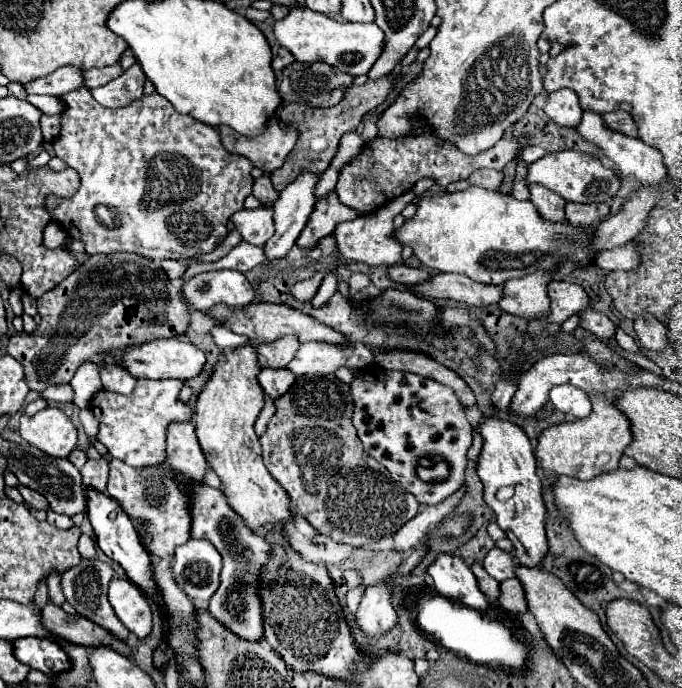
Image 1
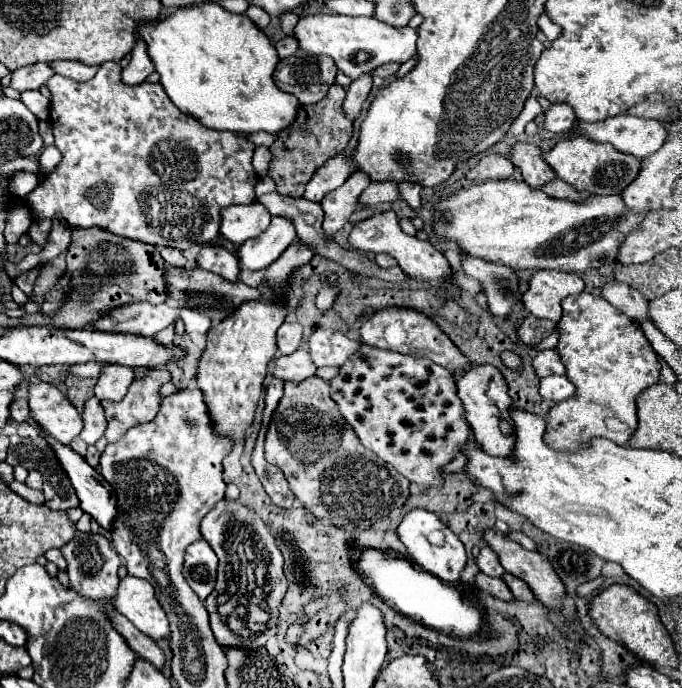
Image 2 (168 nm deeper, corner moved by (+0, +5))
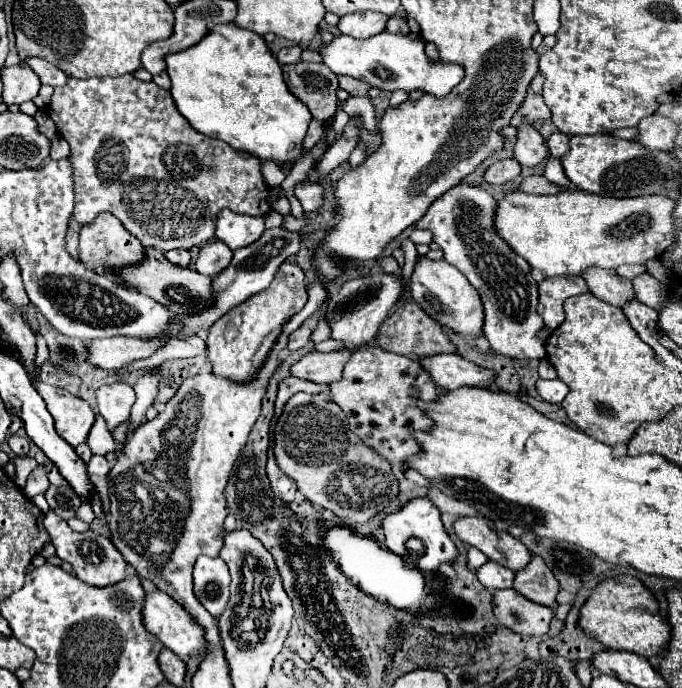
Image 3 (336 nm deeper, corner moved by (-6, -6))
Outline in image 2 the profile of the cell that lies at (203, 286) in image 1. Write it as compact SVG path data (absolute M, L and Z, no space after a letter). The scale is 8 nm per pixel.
M204 246L196 258L196 264L208 272L214 272L214 274L220 274L224 276L226 280L238 280L238 272L240 272L240 266L238 266L238 260L236 256L226 250L224 246Z

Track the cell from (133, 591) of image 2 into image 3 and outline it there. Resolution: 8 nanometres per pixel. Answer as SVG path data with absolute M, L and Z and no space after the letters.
M162 591L146 593L142 621L146 631L178 657L188 657L204 647L204 629L194 623L184 607Z

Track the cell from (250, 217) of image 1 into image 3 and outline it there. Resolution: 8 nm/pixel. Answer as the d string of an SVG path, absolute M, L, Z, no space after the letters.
M230 209L220 211L218 223L216 223L216 237L226 243L232 251L240 247L248 247L250 243L258 241L264 227L264 217L250 217L250 215L238 215Z

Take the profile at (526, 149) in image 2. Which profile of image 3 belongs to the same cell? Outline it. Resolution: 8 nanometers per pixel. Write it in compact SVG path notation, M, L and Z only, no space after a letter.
M532 125L518 127L518 143L514 145L514 159L520 165L536 167L548 157L548 149L544 145L542 135Z

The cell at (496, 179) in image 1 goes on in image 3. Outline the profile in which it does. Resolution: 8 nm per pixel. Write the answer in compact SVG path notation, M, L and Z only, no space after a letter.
M502 159L492 163L486 173L484 173L484 181L490 185L504 185L508 181L514 181L520 175L522 167L514 161L514 159Z

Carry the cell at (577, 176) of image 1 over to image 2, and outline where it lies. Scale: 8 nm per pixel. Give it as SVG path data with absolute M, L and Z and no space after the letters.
M586 136L558 142L544 154L544 160L552 166L560 180L564 178L564 182L590 194L620 194L640 172L640 160L636 156L624 154L608 142L594 142Z

